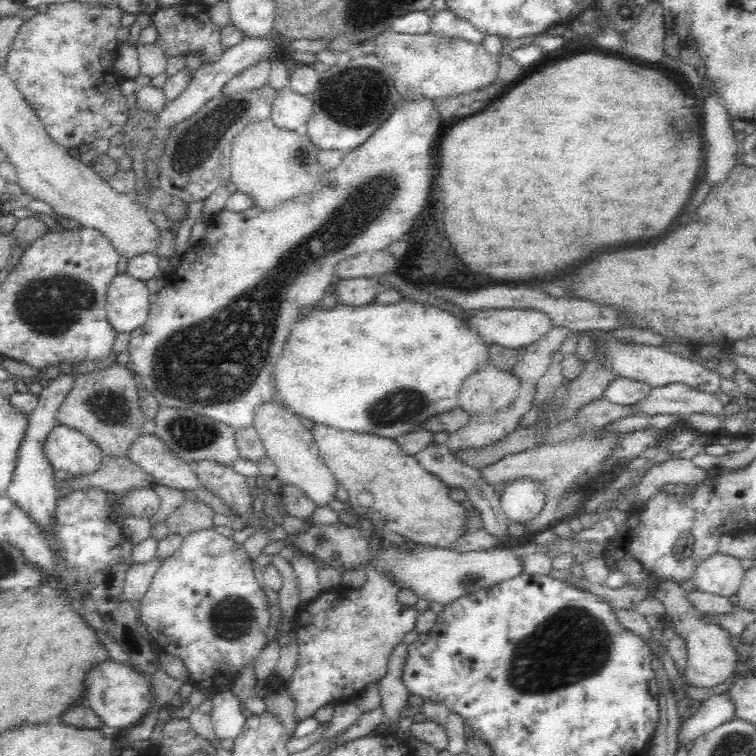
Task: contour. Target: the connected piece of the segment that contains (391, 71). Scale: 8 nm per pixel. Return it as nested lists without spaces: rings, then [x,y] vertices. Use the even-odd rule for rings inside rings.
[[[388,30],[373,38],[373,53],[382,61],[400,97],[458,96],[492,84],[499,73],[499,54],[489,53],[482,43],[439,39],[428,33],[406,35]]]

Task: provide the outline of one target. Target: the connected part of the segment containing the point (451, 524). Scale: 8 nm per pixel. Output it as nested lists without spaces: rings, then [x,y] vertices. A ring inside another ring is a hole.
[[[313,424],[312,436],[323,456],[326,466],[349,494],[349,502],[355,512],[370,519],[376,527],[388,528],[400,536],[406,536],[411,544],[435,548],[451,548],[458,539],[468,533],[468,510],[460,501],[450,497],[451,486],[422,467],[415,455],[404,453],[395,439],[388,437],[336,430],[323,424]]]

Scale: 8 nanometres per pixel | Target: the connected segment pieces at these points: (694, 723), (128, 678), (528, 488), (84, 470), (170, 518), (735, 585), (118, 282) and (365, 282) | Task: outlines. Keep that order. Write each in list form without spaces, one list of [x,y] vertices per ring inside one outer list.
[[[730,692],[712,694],[704,698],[697,712],[684,719],[684,726],[679,728],[677,740],[681,750],[685,744],[692,742],[703,732],[708,732],[734,718],[736,718],[736,705]]]
[[[108,660],[98,664],[98,668],[90,670],[86,676],[87,706],[92,707],[105,726],[123,732],[126,728],[137,724],[154,703],[151,685],[146,674],[135,670],[128,663]]]
[[[522,478],[510,481],[500,494],[501,509],[511,522],[530,522],[546,506],[546,495],[538,481]]]
[[[57,424],[43,442],[44,458],[54,470],[85,475],[100,468],[102,449],[73,428]]]
[[[184,499],[178,508],[170,511],[166,517],[169,532],[186,536],[194,531],[212,529],[214,510],[198,499]]]
[[[718,552],[695,564],[690,582],[698,591],[729,598],[738,593],[744,578],[740,560]]]
[[[118,273],[107,290],[105,311],[117,333],[129,333],[141,327],[149,317],[150,296],[145,281]]]
[[[377,277],[340,278],[336,285],[335,297],[338,303],[365,305],[374,302],[381,290]]]

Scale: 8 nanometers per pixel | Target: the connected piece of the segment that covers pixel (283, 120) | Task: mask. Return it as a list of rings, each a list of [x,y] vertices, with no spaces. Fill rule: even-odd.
[[[287,86],[278,92],[270,116],[279,128],[296,131],[304,130],[312,113],[310,96],[299,94]]]

